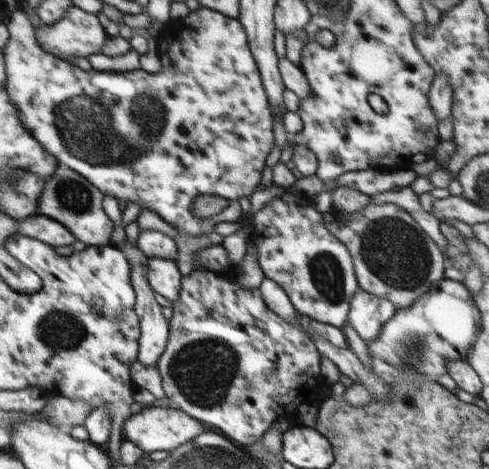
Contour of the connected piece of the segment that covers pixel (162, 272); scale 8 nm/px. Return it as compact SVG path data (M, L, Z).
M151 256L148 258L148 282L151 289L171 303L179 299L181 291L181 272L175 260Z

